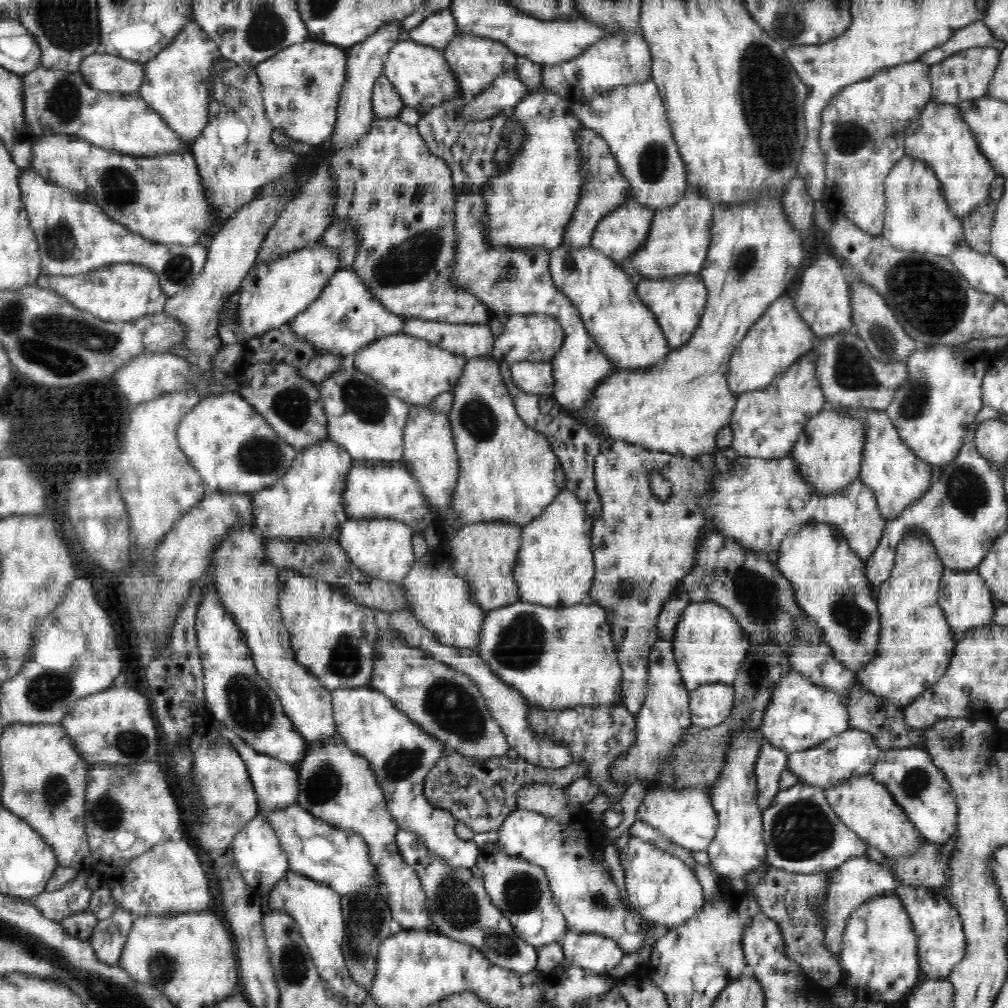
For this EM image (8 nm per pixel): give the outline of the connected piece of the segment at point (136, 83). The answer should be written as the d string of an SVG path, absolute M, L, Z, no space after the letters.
M99 51L84 59L78 71L84 82L96 90L130 94L143 84L144 67L139 62Z

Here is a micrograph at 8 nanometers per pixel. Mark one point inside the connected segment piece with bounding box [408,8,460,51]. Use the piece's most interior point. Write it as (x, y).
(437, 30)

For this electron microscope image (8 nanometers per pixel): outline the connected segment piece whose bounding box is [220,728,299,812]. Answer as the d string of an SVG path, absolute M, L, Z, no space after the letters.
M222 728L220 737L228 740L231 747L244 760L244 765L248 769L248 775L250 775L250 781L257 796L257 810L259 812L262 812L262 810L280 810L280 808L297 804L299 795L299 773L297 768L284 763L282 760L276 760L274 756L256 752L254 748L240 740L240 737L236 737L236 733L231 729Z

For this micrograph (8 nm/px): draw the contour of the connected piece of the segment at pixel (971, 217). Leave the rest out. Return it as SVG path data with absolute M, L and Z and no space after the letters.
M984 202L962 218L964 238L973 250L984 254L991 250L991 229L996 208L996 202Z

